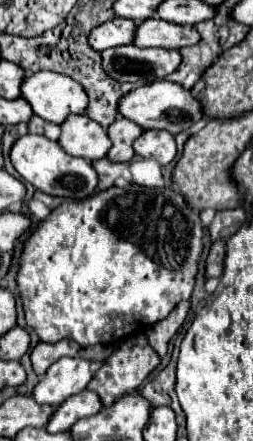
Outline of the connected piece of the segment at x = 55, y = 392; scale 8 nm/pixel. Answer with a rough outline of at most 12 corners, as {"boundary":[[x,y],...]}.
{"boundary":[[60,358],[40,378],[34,398],[60,406],[94,376],[92,362]]}

